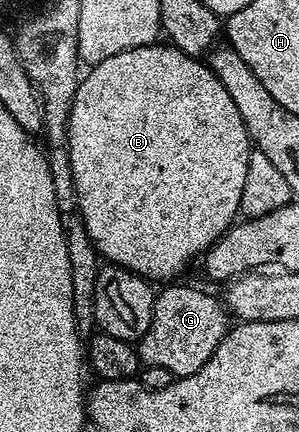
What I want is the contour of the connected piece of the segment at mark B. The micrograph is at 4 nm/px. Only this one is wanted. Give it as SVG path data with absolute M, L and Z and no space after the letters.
M153 43L121 51L108 59L91 66L81 76L80 86L76 89L74 103L68 120L68 146L70 147L70 171L74 171L74 187L78 191L78 207L86 223L86 231L92 240L92 246L105 262L121 265L134 271L149 283L168 283L176 277L192 260L203 258L209 247L214 244L227 229L231 229L240 213L242 189L246 184L246 167L254 146L230 91L222 87L218 75L214 75L211 64L200 57L184 54L171 43Z

